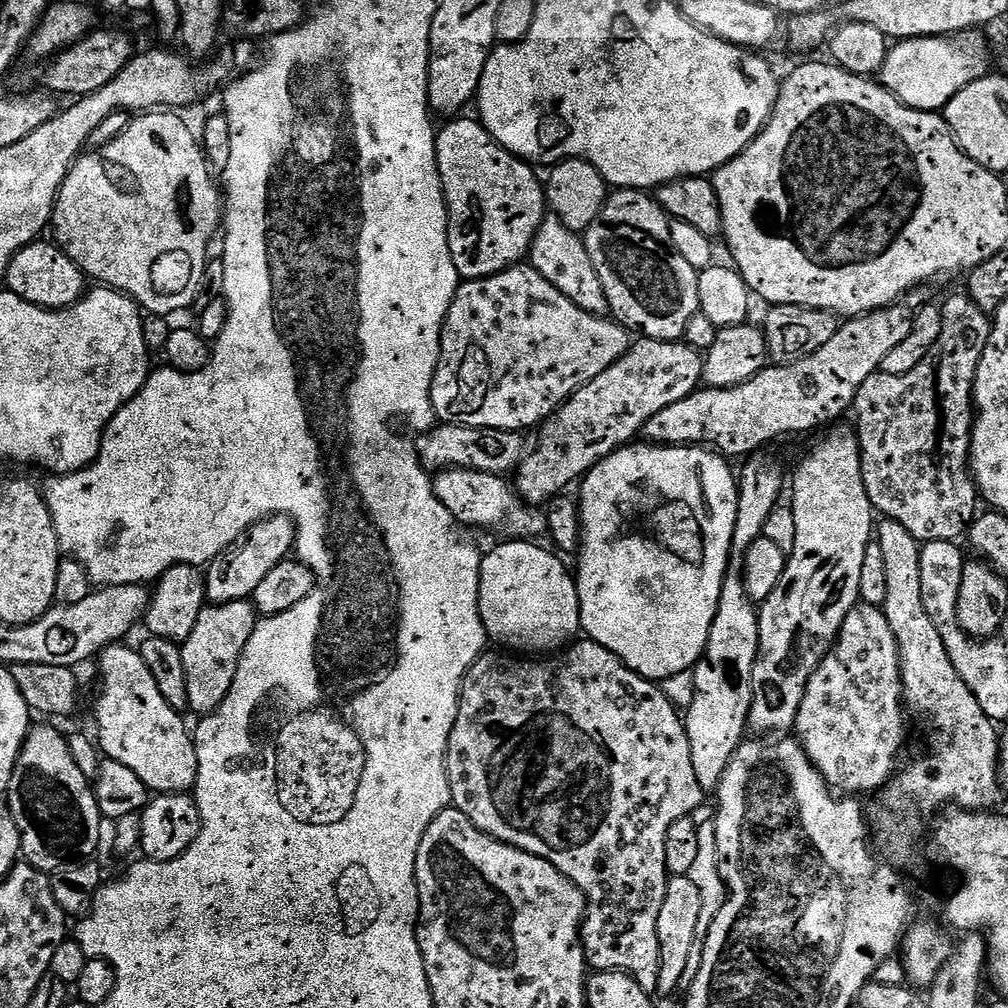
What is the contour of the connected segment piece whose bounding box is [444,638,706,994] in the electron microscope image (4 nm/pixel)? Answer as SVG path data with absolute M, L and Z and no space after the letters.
M584 638L581 641L581 644L573 643L565 647L551 658L517 658L503 651L488 650L476 659L474 666L470 666L460 687L458 714L454 730L450 730L448 750L444 753L452 804L486 834L501 840L503 844L520 848L523 852L550 862L559 872L566 874L570 882L577 884L586 901L580 943L584 946L584 959L587 960L589 969L627 972L638 982L638 986L642 986L642 990L652 994L658 986L660 965L658 913L662 910L662 898L666 898L666 886L670 879L666 866L666 833L670 831L670 826L674 826L674 822L689 819L693 815L692 811L706 799L706 793L702 786L698 786L698 777L694 774L690 738L684 729L681 713L668 699L663 687L627 668L615 654L593 640Z

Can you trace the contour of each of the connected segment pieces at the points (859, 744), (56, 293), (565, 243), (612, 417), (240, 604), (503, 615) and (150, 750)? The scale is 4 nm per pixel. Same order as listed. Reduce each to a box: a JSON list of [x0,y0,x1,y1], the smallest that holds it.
[[795,602,906,794],[6,238,86,310],[527,215,608,317],[514,340,704,505],[180,599,258,718],[480,539,581,654],[96,642,198,794]]

